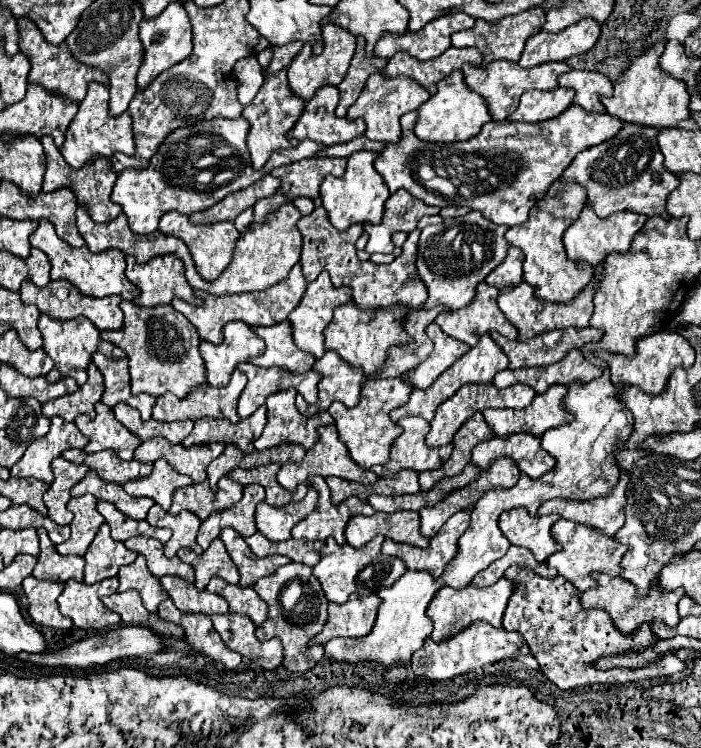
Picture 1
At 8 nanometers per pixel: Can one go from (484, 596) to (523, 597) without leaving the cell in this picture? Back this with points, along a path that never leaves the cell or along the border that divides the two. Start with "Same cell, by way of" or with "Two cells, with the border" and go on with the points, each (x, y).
Two cells, with the border (502, 628), (502, 618), (505, 609), (507, 608), (511, 595), (513, 595), (514, 590), (516, 589), (515, 581), (508, 580), (507, 577), (504, 576)

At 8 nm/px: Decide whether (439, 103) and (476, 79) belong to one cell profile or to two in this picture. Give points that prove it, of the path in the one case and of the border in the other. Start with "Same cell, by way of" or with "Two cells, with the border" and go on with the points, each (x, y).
Two cells, with the border (462, 69), (465, 83), (487, 101), (492, 120)

